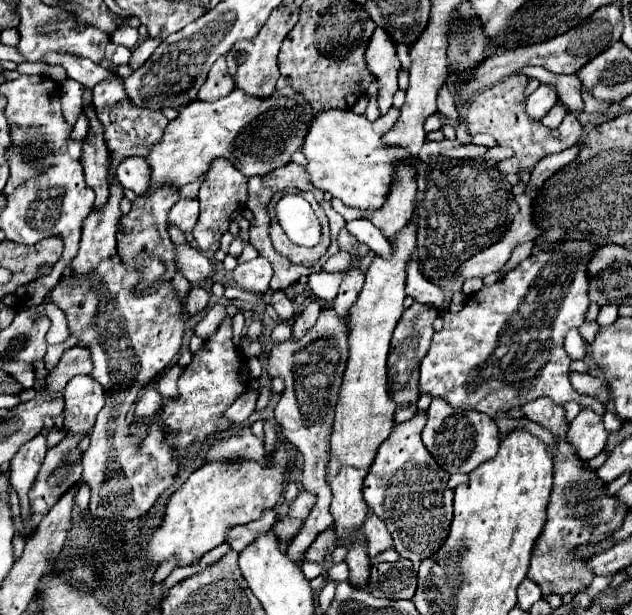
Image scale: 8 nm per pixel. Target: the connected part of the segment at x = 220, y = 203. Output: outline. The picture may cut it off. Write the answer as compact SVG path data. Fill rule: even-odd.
M216 160L212 164L212 170L204 174L204 184L198 192L198 200L200 200L200 216L198 222L192 230L198 248L202 252L216 252L220 248L220 238L224 232L228 232L228 226L234 218L238 218L242 214L242 210L246 210L246 200L248 200L248 178L238 172L228 160Z

